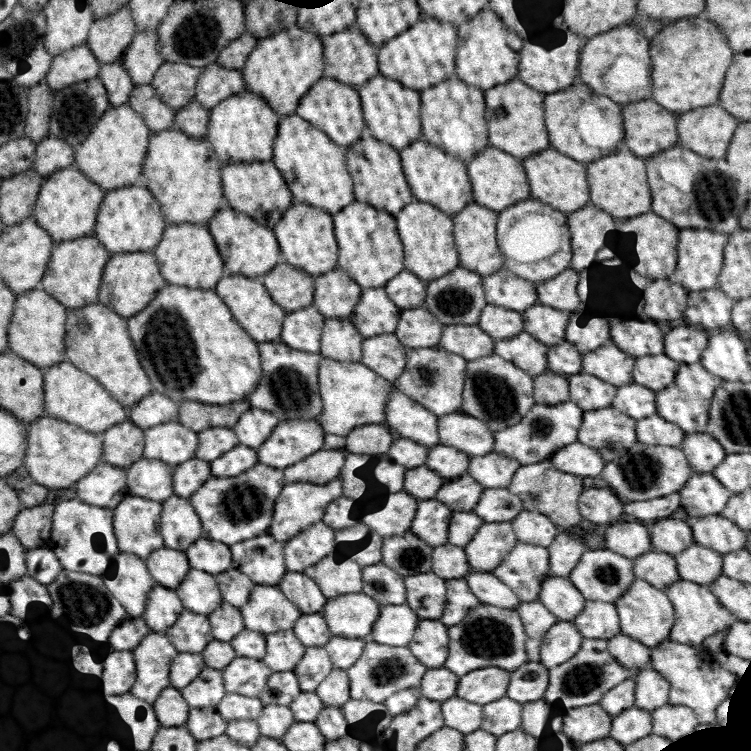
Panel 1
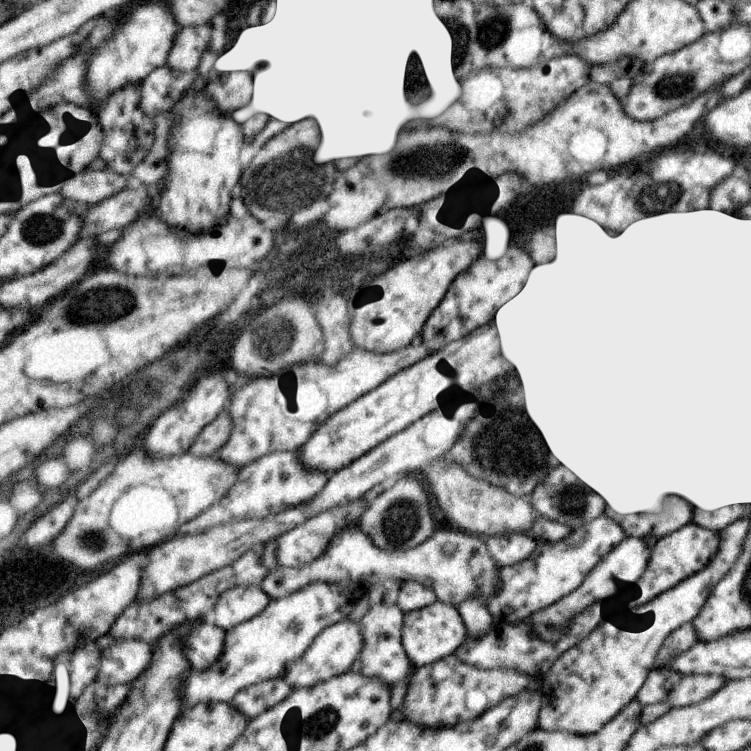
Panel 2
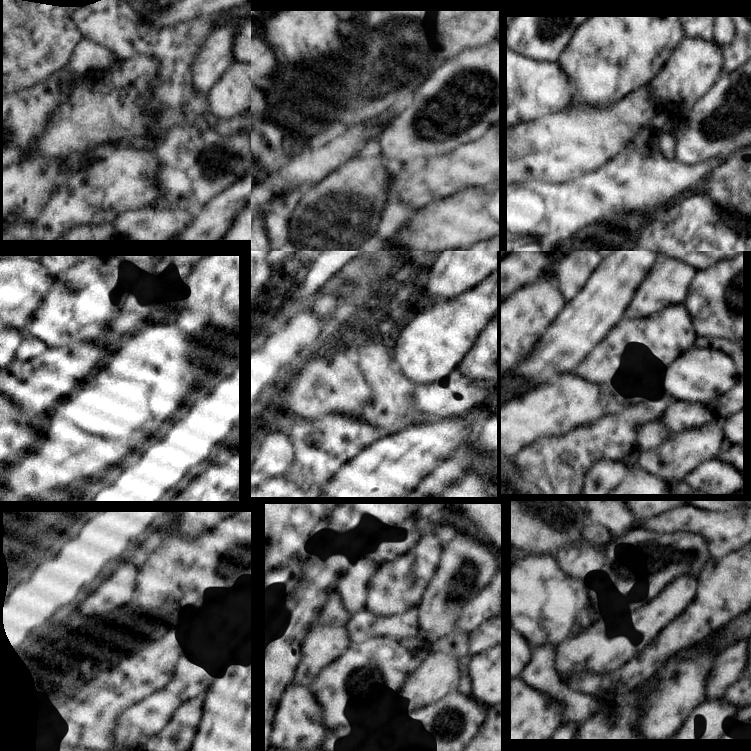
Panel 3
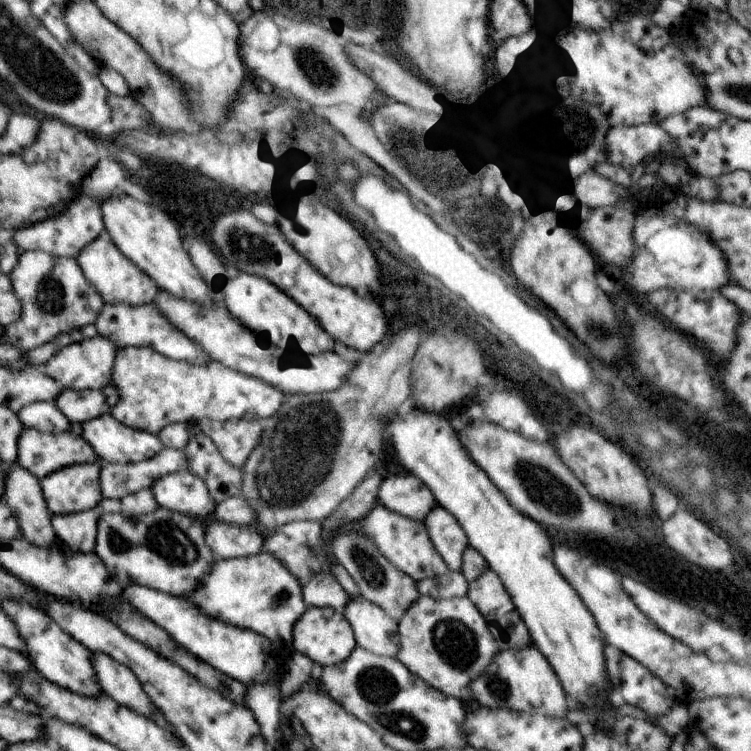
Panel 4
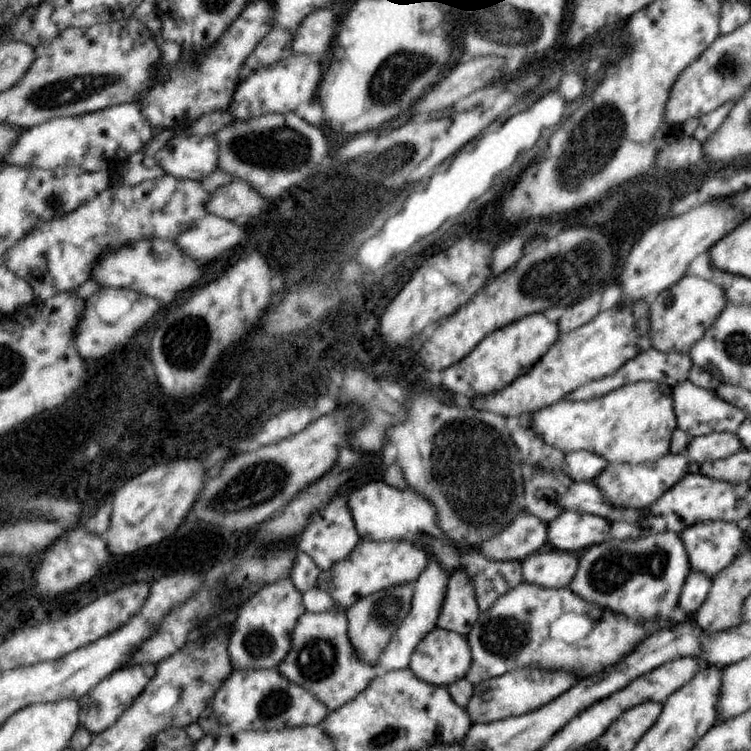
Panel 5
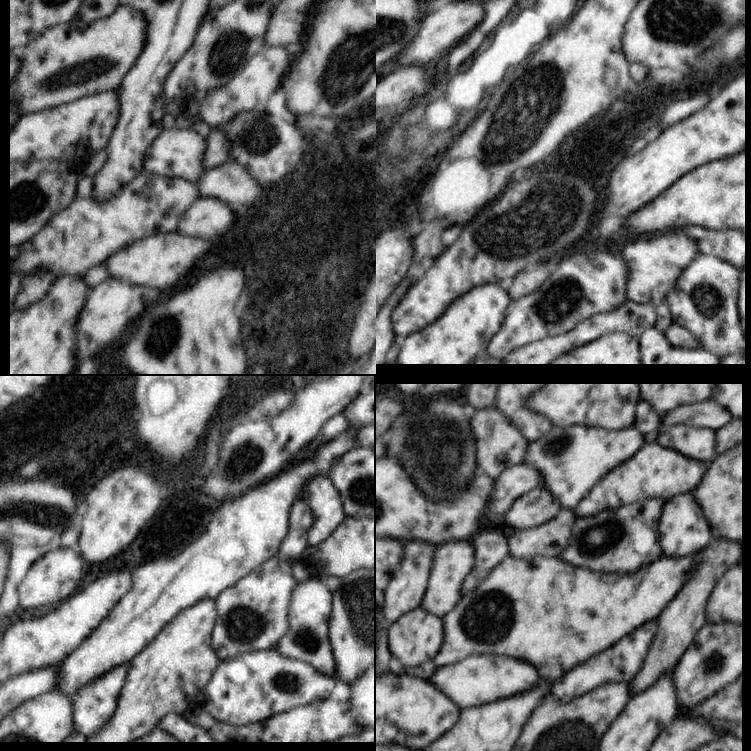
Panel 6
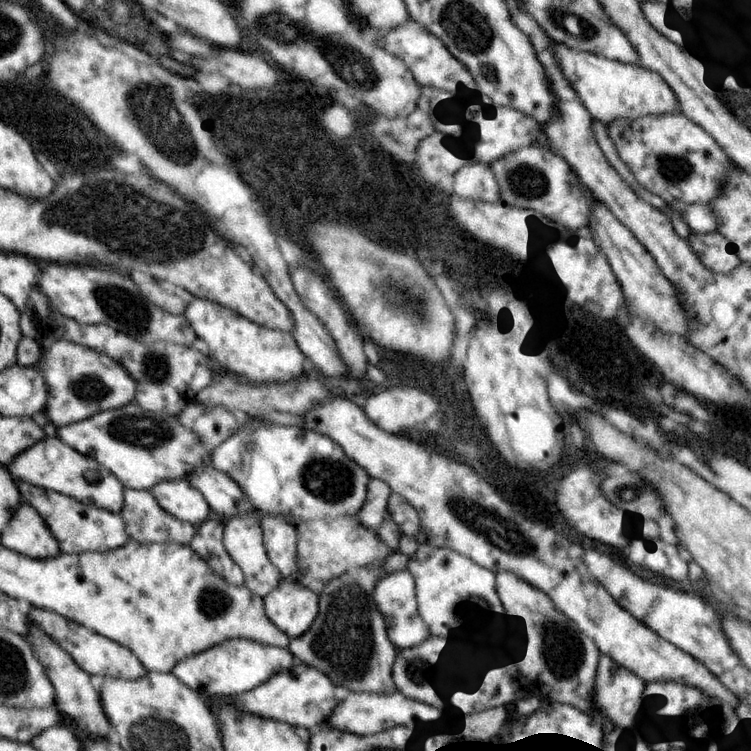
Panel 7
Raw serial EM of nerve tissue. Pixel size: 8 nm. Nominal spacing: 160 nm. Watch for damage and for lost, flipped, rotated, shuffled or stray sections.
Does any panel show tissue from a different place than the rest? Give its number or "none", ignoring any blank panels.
1

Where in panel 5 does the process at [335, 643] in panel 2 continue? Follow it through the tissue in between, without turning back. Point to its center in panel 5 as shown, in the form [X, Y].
[430, 591]

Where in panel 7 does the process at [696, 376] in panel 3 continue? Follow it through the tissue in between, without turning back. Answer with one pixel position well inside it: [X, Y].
[20, 392]

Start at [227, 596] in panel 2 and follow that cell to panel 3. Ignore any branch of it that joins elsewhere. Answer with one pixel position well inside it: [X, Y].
[325, 644]

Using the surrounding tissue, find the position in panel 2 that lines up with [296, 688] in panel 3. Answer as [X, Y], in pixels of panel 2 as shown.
[223, 643]

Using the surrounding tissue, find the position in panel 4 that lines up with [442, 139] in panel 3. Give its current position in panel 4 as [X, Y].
[340, 94]

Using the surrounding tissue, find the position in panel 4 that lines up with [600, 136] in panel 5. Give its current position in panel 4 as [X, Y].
[200, 103]

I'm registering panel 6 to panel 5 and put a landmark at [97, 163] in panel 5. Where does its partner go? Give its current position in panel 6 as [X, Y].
[59, 160]

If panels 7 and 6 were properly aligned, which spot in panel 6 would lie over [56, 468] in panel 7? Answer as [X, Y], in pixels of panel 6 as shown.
[644, 477]

